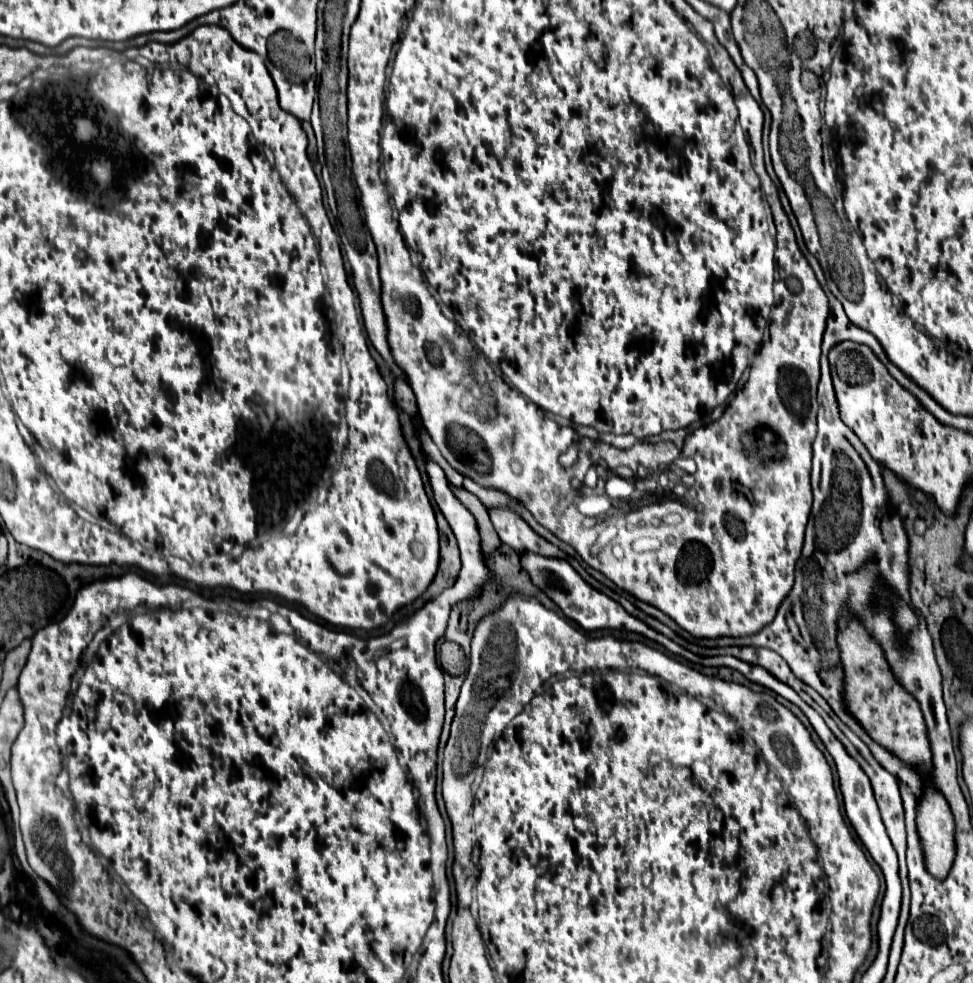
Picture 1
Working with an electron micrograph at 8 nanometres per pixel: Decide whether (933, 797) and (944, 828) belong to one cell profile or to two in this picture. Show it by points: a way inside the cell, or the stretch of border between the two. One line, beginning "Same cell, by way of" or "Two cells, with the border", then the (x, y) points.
Same cell, by way of (941, 813)

